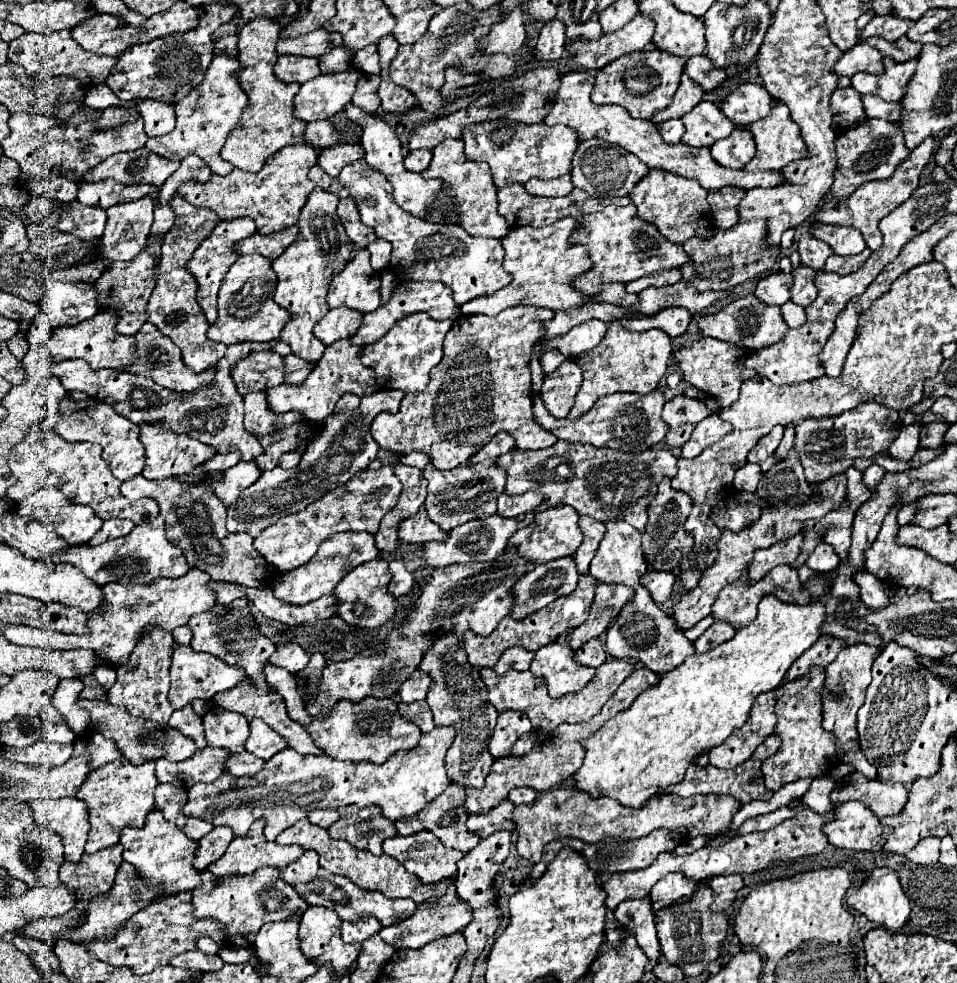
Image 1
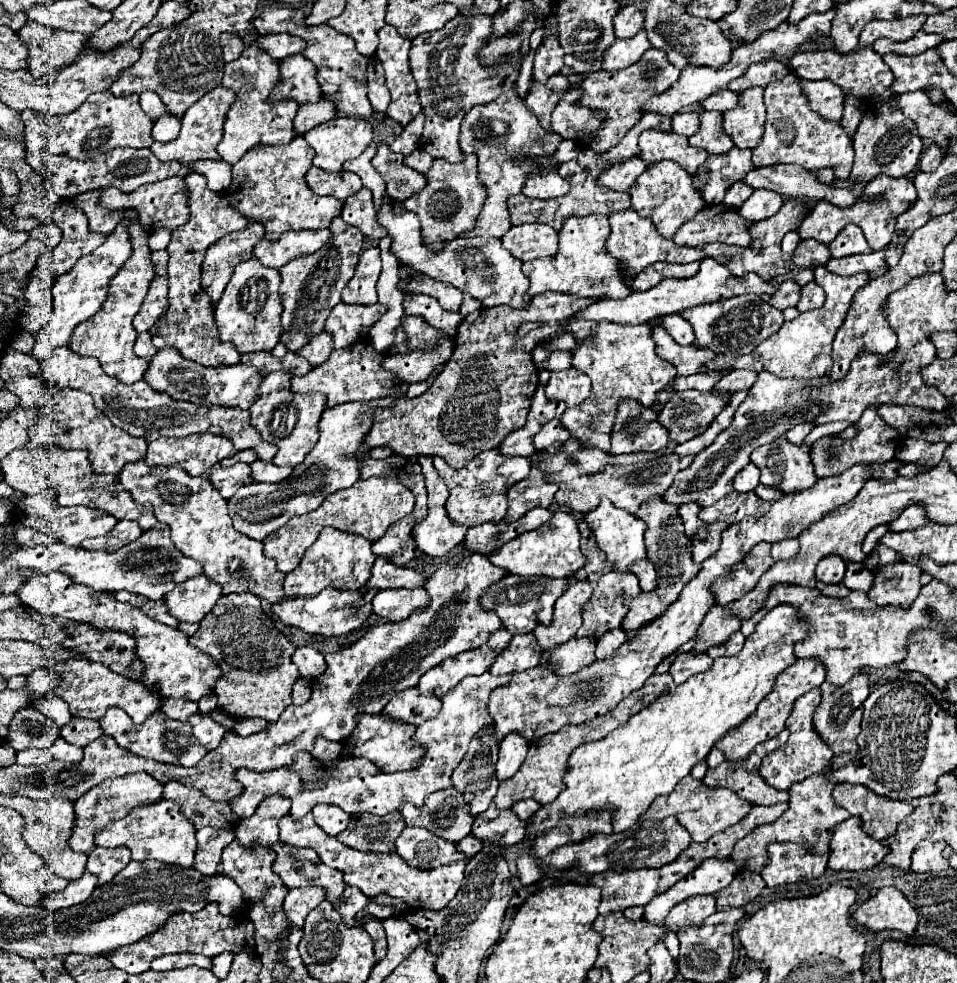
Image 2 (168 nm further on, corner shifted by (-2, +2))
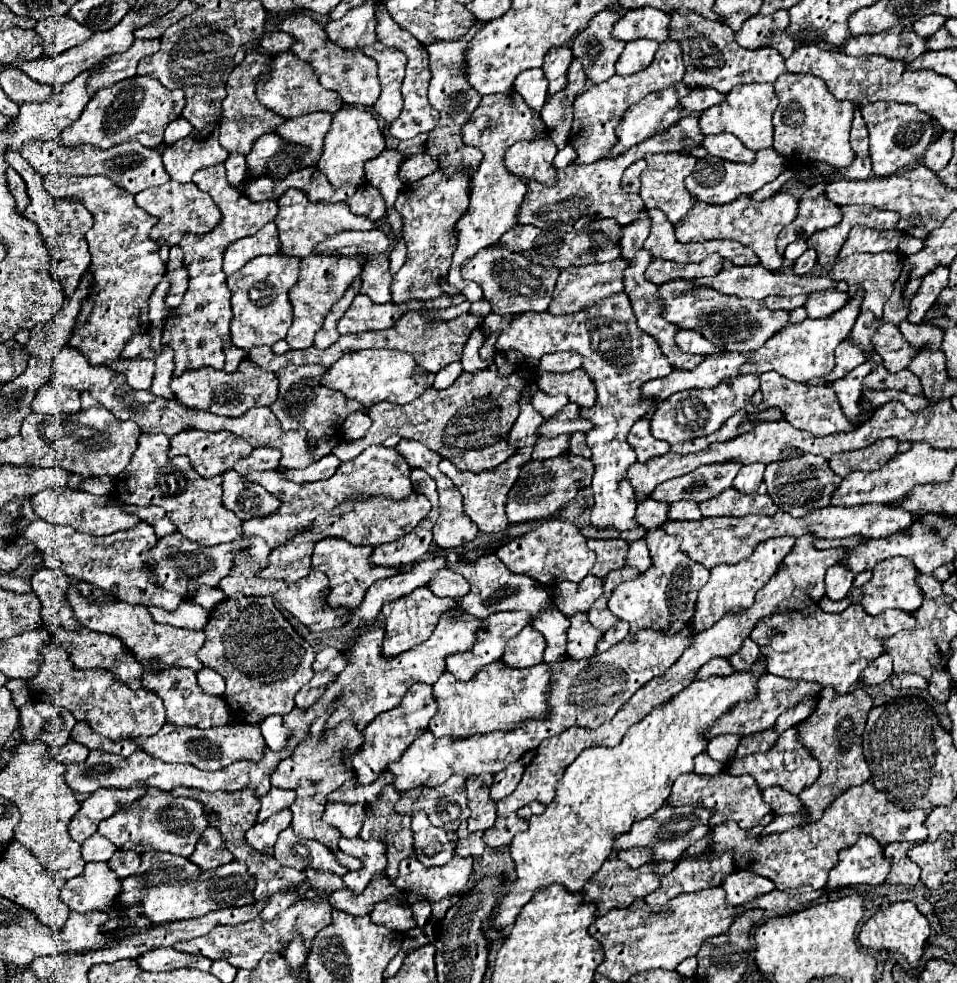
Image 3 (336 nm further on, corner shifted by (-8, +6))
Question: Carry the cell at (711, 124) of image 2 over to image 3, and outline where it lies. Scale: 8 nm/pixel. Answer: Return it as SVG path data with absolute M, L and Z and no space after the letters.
M707 135L705 149L709 155L715 155L733 163L753 163L755 151L747 149L735 135Z

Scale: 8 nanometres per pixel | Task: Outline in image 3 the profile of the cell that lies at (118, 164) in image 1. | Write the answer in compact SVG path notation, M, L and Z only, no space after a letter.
M49 139L49 141L25 141L21 155L41 173L63 173L63 175L103 175L109 177L115 185L121 185L121 189L137 195L143 189L157 187L167 183L171 177L165 173L165 167L161 165L161 155L157 149L149 149L137 143L121 143L113 145L109 149L97 149L93 145L79 145L77 149L63 147L61 139Z

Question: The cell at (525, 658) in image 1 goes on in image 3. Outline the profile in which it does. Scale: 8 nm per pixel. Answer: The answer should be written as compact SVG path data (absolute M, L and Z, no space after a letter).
M527 625L507 643L503 661L511 669L525 669L529 665L541 663L543 651L545 651L545 637Z

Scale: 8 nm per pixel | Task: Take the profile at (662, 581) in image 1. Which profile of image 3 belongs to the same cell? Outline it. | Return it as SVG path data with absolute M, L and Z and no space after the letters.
M637 539L637 541L629 543L629 553L625 557L625 565L637 567L641 573L645 573L651 567L651 557L649 557L645 539Z

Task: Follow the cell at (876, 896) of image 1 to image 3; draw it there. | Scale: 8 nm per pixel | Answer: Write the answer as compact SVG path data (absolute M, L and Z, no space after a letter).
M911 901L905 903L891 903L887 909L879 909L863 927L859 933L859 943L865 949L873 951L895 951L901 953L911 967L919 965L919 959L923 955L927 937L931 933L931 925L925 915L917 911L917 907Z

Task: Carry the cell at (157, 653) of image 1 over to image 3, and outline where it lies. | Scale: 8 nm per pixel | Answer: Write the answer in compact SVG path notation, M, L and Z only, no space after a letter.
M43 519L33 521L23 531L23 537L29 539L31 543L35 543L35 547L45 557L51 555L51 551L57 553L59 563L63 567L67 567L65 571L71 577L93 583L93 585L105 589L109 595L113 595L125 603L131 603L131 605L157 605L157 607L165 607L167 611L173 611L181 603L181 599L183 599L181 595L161 591L161 585L155 585L151 573L145 569L145 561L149 561L149 557L147 557L149 549L153 549L153 545L157 545L157 541L159 541L159 537L155 535L155 531L149 523L139 523L131 529L117 531L107 537L91 537L91 535L79 533L71 527L61 527L61 525L45 527L45 523L47 521L43 521Z

